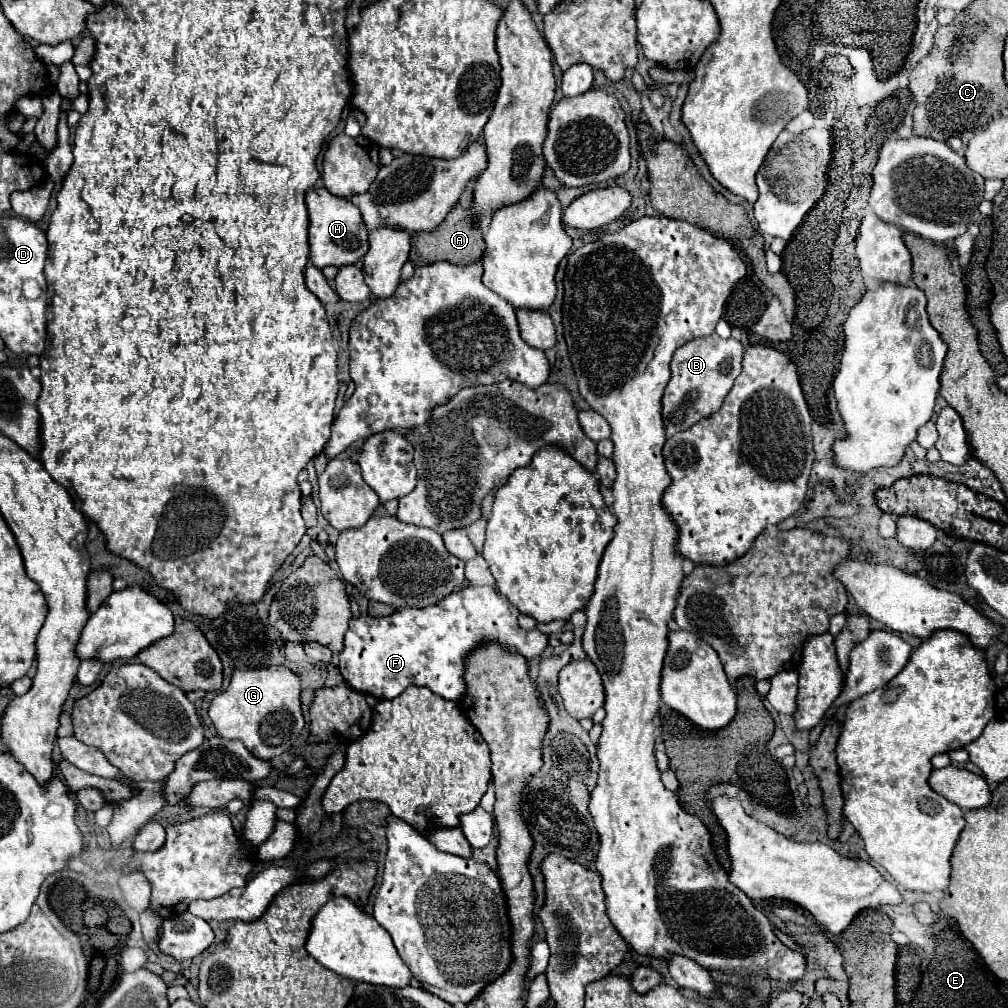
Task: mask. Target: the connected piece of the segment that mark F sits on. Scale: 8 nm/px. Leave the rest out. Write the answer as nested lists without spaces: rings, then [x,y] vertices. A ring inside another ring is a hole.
[[[464,586],[442,598],[434,606],[426,608],[402,608],[390,616],[374,618],[360,614],[350,620],[350,628],[344,636],[344,650],[340,652],[340,674],[346,684],[358,692],[370,694],[378,700],[390,700],[402,694],[406,686],[426,686],[446,700],[460,700],[466,692],[464,662],[470,652],[478,650],[482,644],[498,644],[508,654],[520,654],[526,660],[542,654],[548,644],[548,636],[540,630],[522,630],[518,626],[518,610],[504,600],[492,586]]]

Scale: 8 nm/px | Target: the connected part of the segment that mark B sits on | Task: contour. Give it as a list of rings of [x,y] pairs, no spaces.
[[[718,334],[696,338],[694,342],[688,342],[674,352],[670,362],[672,378],[662,398],[662,418],[668,438],[676,432],[692,428],[696,422],[714,414],[722,406],[734,380],[742,372],[742,356],[744,346],[738,340],[724,340]]]

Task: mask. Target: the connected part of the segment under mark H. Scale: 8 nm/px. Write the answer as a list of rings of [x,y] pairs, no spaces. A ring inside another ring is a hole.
[[[312,188],[306,192],[306,206],[310,216],[310,262],[316,268],[356,264],[368,252],[368,230],[362,222],[360,210],[344,198],[330,194],[326,188]]]

